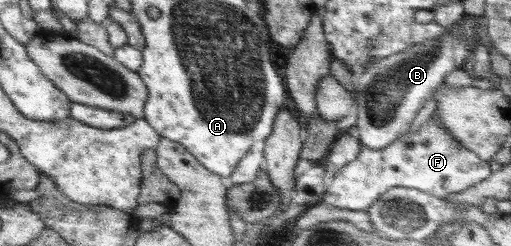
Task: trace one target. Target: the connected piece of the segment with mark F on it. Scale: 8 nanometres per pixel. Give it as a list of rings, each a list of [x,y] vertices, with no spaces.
[[[434,114],[417,132],[403,134],[387,148],[362,147],[352,162],[334,171],[323,202],[346,210],[367,210],[383,193],[396,187],[418,189],[442,199],[486,180],[491,174],[490,164],[461,146]]]

